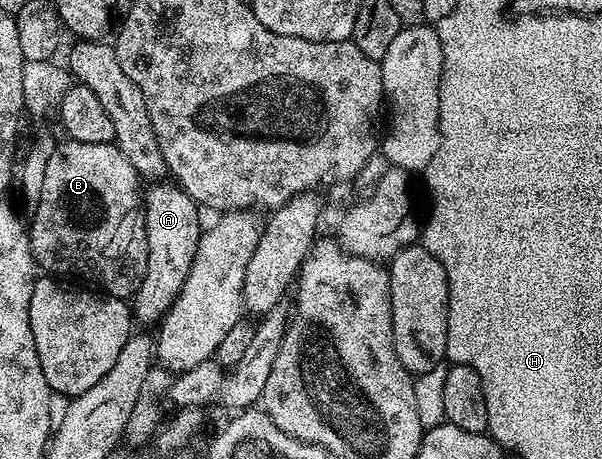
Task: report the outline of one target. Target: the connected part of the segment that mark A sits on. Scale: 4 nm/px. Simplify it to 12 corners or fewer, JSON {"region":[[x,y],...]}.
{"region":[[181,187],[142,195],[146,273],[130,306],[137,324],[167,315],[202,226]]}

